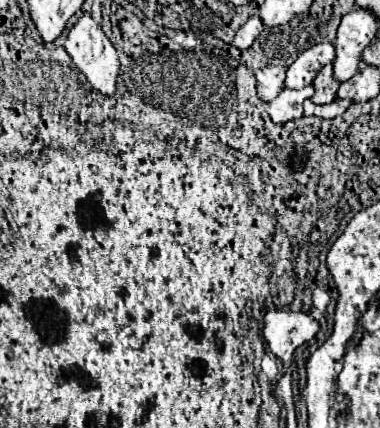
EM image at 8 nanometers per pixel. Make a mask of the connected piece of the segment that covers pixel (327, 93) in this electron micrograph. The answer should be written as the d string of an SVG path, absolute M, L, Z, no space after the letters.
M326 64L318 76L314 78L312 82L314 86L314 96L312 96L312 102L314 104L330 104L334 102L336 98L336 88L340 88L340 82L332 76L332 64Z

